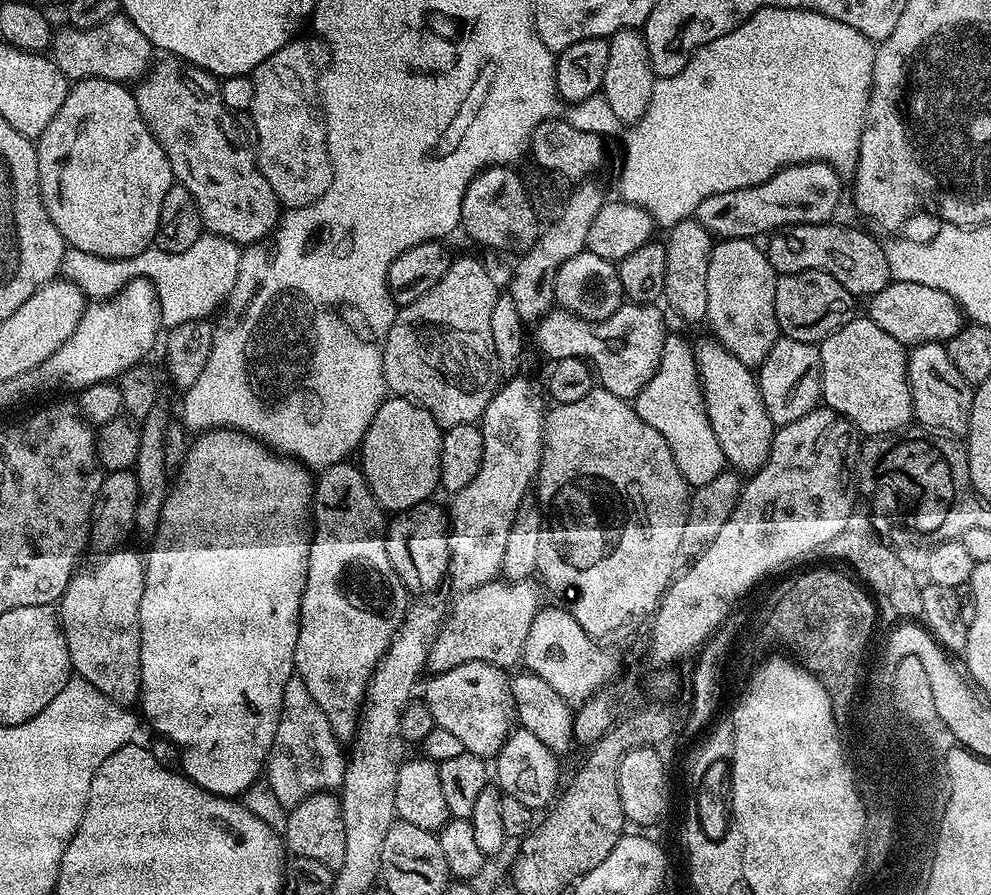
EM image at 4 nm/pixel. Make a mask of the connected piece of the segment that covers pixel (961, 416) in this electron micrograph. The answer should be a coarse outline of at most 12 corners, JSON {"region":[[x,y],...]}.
{"region":[[943,343],[908,352],[917,425],[967,437],[974,388]]}

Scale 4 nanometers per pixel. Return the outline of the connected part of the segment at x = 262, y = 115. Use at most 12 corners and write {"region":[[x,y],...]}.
{"region":[[297,38],[250,73],[256,165],[285,209],[332,180],[314,82]]}

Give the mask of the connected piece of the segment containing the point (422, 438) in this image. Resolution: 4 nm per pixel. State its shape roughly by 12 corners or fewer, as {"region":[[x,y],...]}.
{"region":[[381,404],[358,457],[385,513],[437,491],[442,429],[419,404]]}

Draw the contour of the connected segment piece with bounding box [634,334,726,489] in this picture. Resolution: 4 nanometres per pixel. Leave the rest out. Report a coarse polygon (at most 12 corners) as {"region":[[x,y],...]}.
{"region":[[665,335],[634,407],[693,489],[725,471],[693,341]]}

